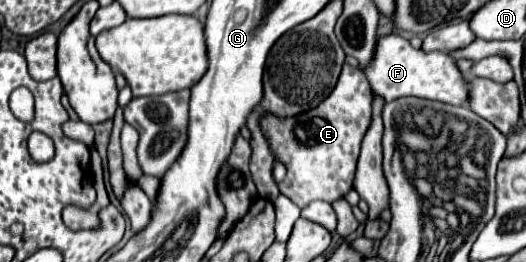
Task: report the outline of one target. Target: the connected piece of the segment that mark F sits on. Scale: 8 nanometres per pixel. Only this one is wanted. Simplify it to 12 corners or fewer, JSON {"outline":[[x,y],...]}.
{"outline":[[378,36],[362,68],[384,102],[404,96],[468,104],[446,52]]}

